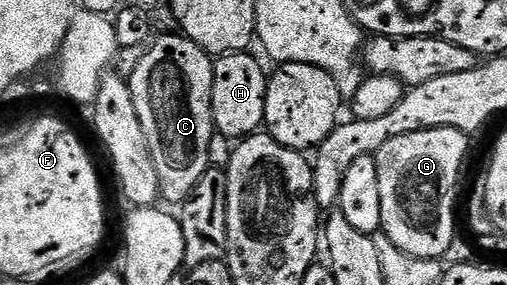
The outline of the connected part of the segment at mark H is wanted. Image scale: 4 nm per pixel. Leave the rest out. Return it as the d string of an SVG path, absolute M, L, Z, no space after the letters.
M232 51L229 55L220 55L214 60L213 66L215 72L213 73L213 89L211 90L211 122L213 124L214 130L225 136L225 138L232 141L242 141L249 135L254 135L264 126L263 118L265 117L265 97L267 94L267 80L269 78L268 72L263 72L263 67L258 63L257 60L251 56L251 53L247 51Z

